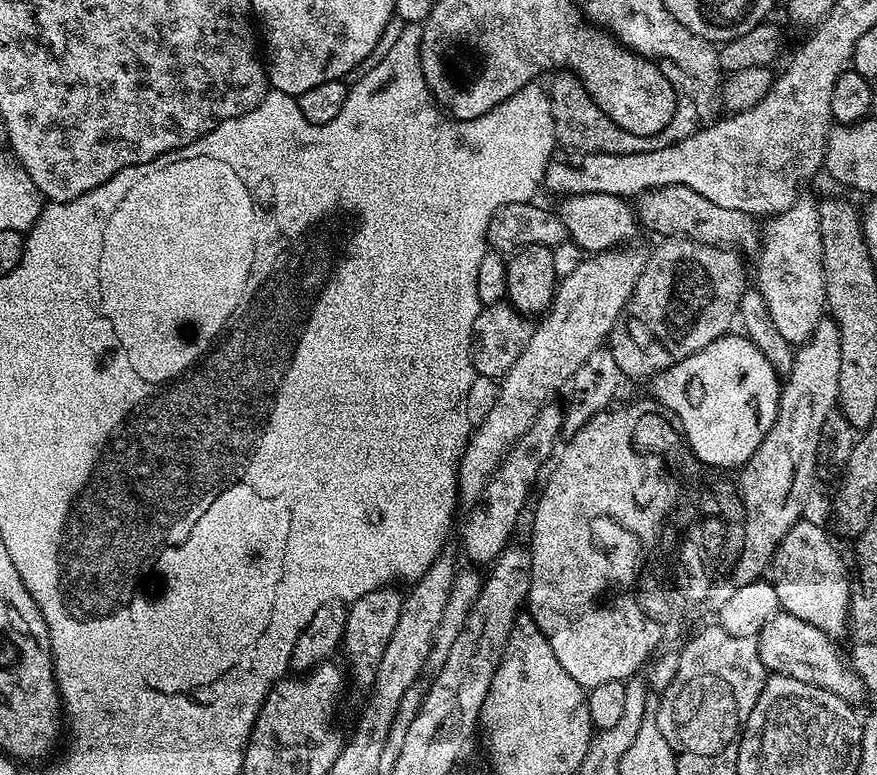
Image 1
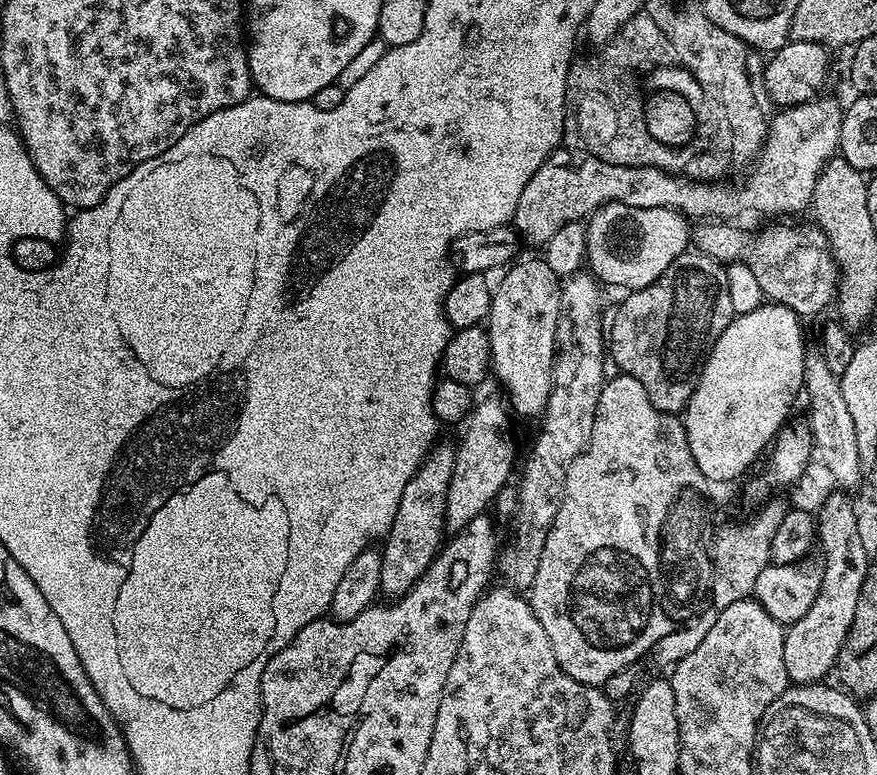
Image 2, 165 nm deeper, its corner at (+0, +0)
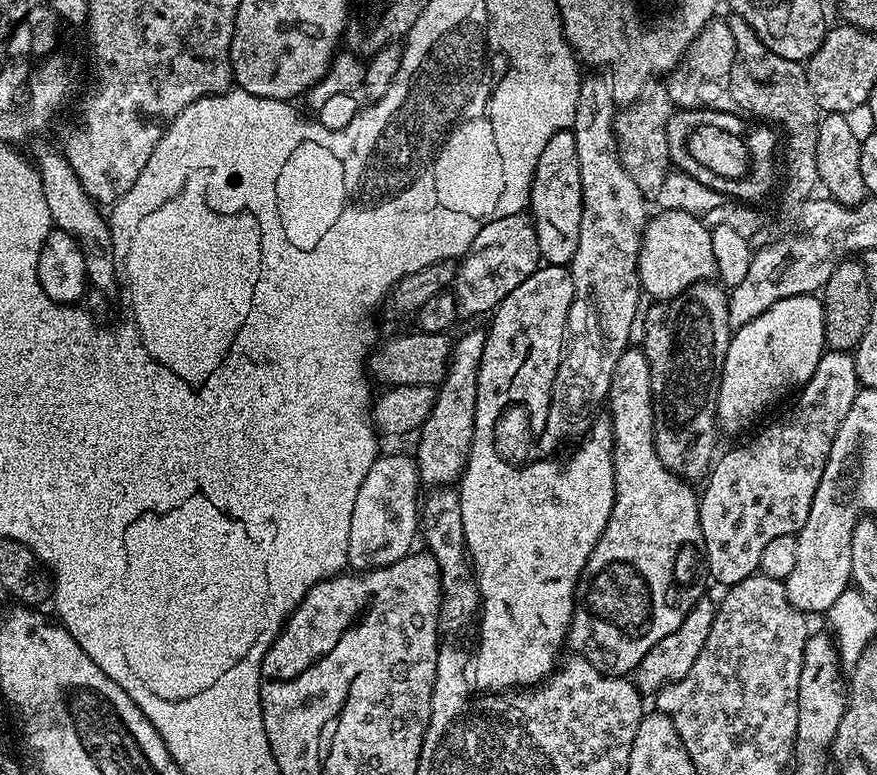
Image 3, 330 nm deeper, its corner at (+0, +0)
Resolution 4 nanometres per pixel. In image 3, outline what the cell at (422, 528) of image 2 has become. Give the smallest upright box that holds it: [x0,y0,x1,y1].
[414,327,488,486]

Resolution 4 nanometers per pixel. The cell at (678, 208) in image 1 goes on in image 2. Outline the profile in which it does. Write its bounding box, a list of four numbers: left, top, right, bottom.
[694,222,839,318]

